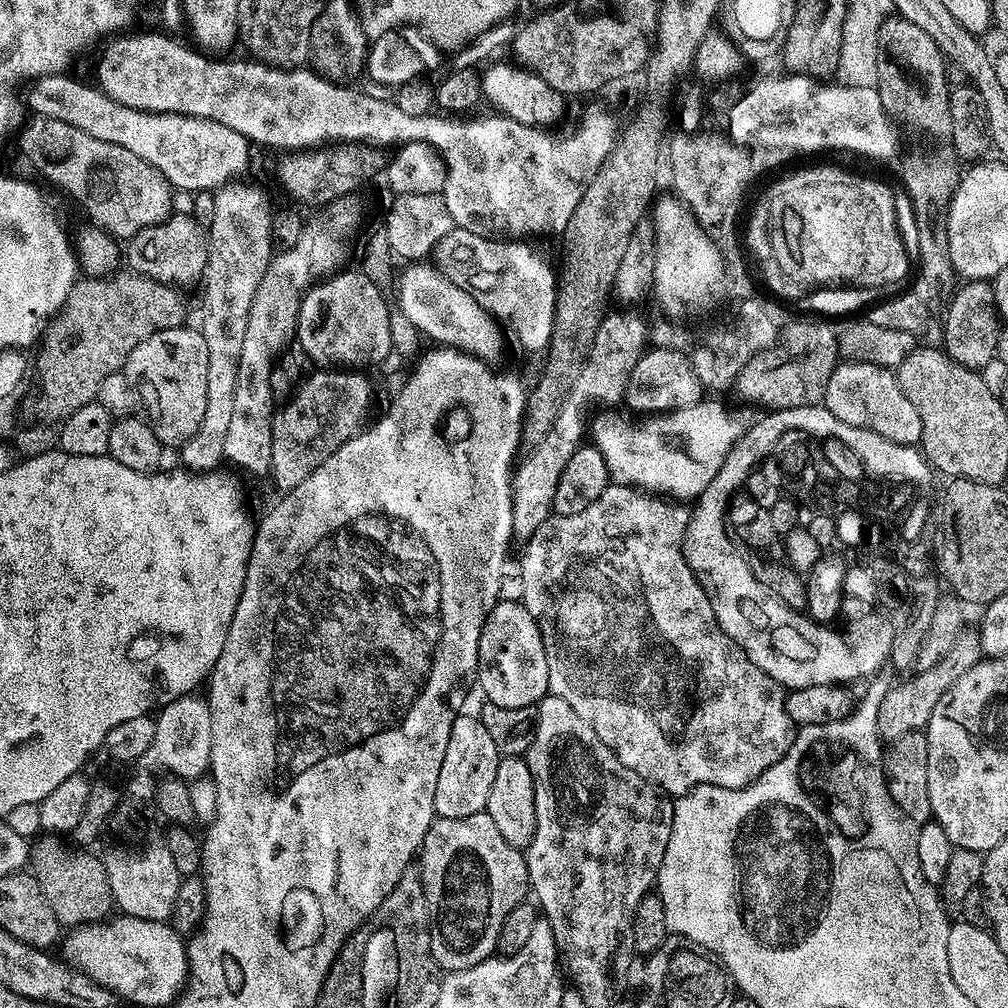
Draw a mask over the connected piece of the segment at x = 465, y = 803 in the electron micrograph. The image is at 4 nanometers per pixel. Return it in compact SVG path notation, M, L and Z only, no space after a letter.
M456 715L450 726L442 770L438 770L438 786L434 786L434 810L439 818L470 818L470 814L485 811L501 758L494 738L490 738L486 726L482 726L479 715L464 715Z

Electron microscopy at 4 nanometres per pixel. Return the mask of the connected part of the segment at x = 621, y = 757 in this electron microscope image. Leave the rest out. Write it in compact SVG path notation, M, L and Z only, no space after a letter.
M612 482L609 483L606 490L602 490L602 494L598 494L598 498L594 502L590 502L590 506L586 506L586 510L581 510L578 514L562 514L561 516L553 514L548 516L538 526L538 530L534 530L534 534L528 537L523 545L523 548L525 548L524 553L520 556L520 593L518 593L519 599L526 606L526 610L530 610L534 622L538 622L538 630L542 634L542 646L546 646L546 670L548 671L549 693L562 698L562 702L570 705L582 718L582 722L587 722L590 725L590 730L594 730L594 734L598 734L598 738L602 738L602 742L606 742L606 746L610 746L610 750L614 750L614 754L618 754L618 762L622 762L622 766L630 766L630 770L634 770L634 774L646 778L651 784L655 784L661 792L666 792L673 798L686 795L687 792L691 792L693 788L697 788L700 784L717 784L723 788L745 788L746 785L753 784L763 772L770 770L770 766L774 766L774 762L778 762L783 758L794 739L794 725L784 705L785 689L781 688L778 682L774 682L774 678L770 678L770 674L766 674L761 668L754 666L754 662L750 662L748 655L724 633L722 626L718 626L718 618L714 614L714 606L710 602L706 590L700 585L698 578L690 570L690 566L686 562L684 557L684 535L688 529L690 512L687 507L684 509L680 504L683 503L677 502L672 498L665 498L660 494L653 494L648 490L641 490L639 487L631 484Z

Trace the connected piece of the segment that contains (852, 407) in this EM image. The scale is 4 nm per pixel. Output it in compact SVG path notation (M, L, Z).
M857 360L837 363L822 403L834 418L842 418L842 422L850 422L850 426L874 430L874 434L882 434L882 438L890 438L890 442L916 446L922 438L922 418L918 418L918 410L914 410L910 398L902 394L902 386L891 368Z

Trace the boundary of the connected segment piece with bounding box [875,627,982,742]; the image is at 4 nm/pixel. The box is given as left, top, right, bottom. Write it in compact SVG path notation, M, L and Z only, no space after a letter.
M965 627L957 631L955 640L948 648L948 652L937 661L923 669L921 676L913 675L901 688L892 688L880 700L880 705L876 708L876 732L875 735L881 741L891 742L902 738L902 734L910 734L927 729L930 722L930 714L934 714L934 706L938 706L942 694L966 674L966 670L973 668L982 659L980 651L980 634L975 627Z

